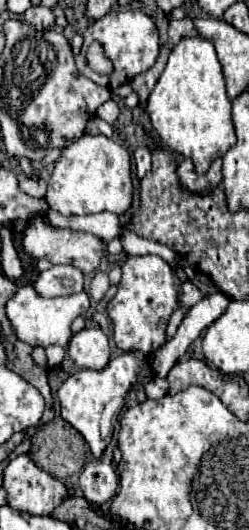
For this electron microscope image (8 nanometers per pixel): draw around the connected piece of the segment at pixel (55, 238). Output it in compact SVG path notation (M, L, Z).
M37 214L29 220L29 226L23 232L23 248L35 260L47 258L53 264L71 264L71 266L75 264L79 270L85 270L85 272L95 270L99 266L99 260L103 258L103 242L97 236L87 234L87 232L75 232L69 228L65 228L65 230L51 228L41 214Z

